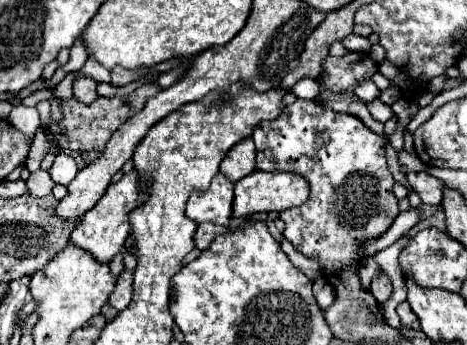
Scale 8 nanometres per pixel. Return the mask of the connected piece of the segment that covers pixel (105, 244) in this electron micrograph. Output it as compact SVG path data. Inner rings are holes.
M130 171L120 181L112 183L106 189L104 197L90 211L84 213L82 221L76 225L76 229L70 235L70 243L76 245L78 249L88 251L92 257L96 257L96 261L100 261L104 265L110 263L112 257L116 257L120 253L120 249L124 247L126 237L130 233L128 213L138 205L138 199L140 199L138 191L140 191L140 187L138 187L138 175L136 175L136 171Z

